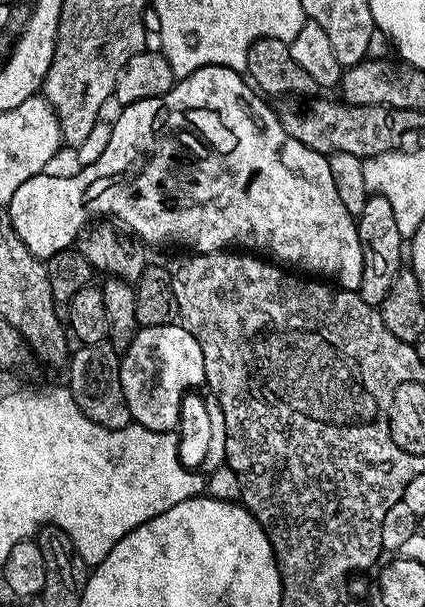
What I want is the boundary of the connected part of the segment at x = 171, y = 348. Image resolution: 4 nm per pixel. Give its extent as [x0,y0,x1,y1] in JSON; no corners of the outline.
[120,324,206,431]

